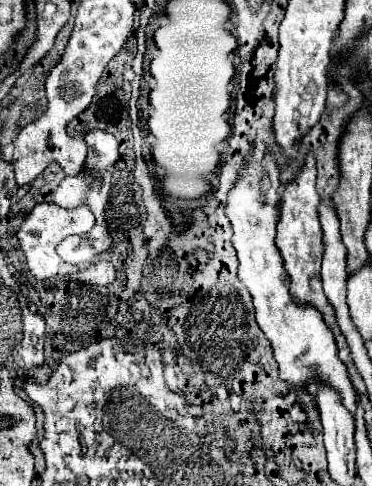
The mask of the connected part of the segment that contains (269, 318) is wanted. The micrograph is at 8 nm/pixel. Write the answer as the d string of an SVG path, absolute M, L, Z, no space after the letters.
M264 143L252 145L244 167L238 171L238 179L228 193L224 209L234 231L232 245L238 251L240 261L238 277L254 299L256 323L272 343L274 359L280 365L280 379L290 381L298 387L304 387L310 379L314 379L314 383L322 381L342 395L342 405L346 409L356 413L354 389L348 377L348 369L338 357L334 333L330 333L318 309L314 309L312 305L294 305L294 299L290 297L290 277L284 269L280 251L274 245L280 205L280 169L270 153L264 151L262 159L256 155L256 151L264 147Z

